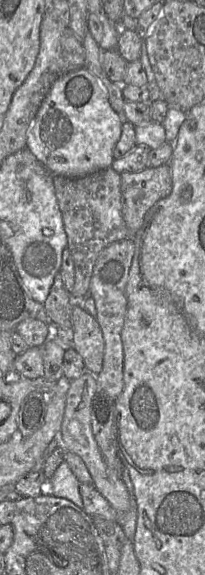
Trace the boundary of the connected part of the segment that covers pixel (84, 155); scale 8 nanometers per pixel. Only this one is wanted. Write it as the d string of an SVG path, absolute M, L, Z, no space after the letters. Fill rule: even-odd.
M81 68L52 84L27 132L26 148L53 175L85 176L111 166L123 122L123 116L112 109L105 88Z

